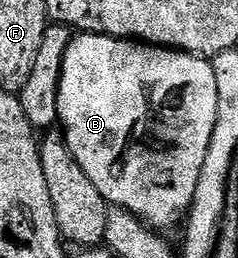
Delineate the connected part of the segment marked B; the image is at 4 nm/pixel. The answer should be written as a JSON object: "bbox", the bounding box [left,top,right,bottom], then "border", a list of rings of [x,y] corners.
{"bbox":[58,32,217,231],"border":[[[79,32],[71,40],[68,51],[64,55],[64,67],[58,92],[58,125],[66,138],[76,163],[84,167],[84,175],[96,183],[96,191],[104,195],[111,206],[126,209],[132,215],[150,226],[155,231],[167,231],[173,225],[181,226],[190,209],[192,197],[196,192],[196,181],[203,168],[208,145],[211,142],[213,128],[216,127],[217,93],[216,80],[211,62],[205,57],[195,57],[192,53],[183,53],[180,49],[171,49],[160,45],[148,45],[133,39],[121,37],[104,37],[101,33]]]}

